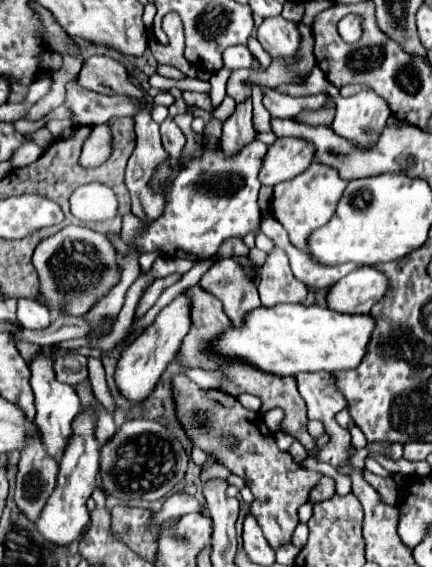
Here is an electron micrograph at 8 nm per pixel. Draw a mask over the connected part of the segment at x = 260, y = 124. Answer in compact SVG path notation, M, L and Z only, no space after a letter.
M254 84L252 86L252 105L253 105L253 118L252 123L256 132L271 132L270 119L271 115L266 108L262 106L262 86Z

